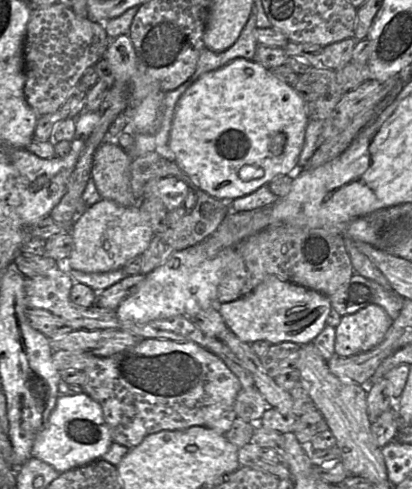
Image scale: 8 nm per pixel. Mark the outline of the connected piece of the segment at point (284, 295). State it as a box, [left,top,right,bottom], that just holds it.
[218,275,332,345]

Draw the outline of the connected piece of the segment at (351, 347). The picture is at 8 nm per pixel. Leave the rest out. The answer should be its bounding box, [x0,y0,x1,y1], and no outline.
[335,304,392,357]

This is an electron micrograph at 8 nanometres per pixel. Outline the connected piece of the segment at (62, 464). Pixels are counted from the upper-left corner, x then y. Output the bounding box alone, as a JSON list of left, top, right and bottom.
[32,393,112,473]

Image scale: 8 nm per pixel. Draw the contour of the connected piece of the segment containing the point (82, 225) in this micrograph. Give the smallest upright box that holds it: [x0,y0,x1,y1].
[68,199,155,273]

